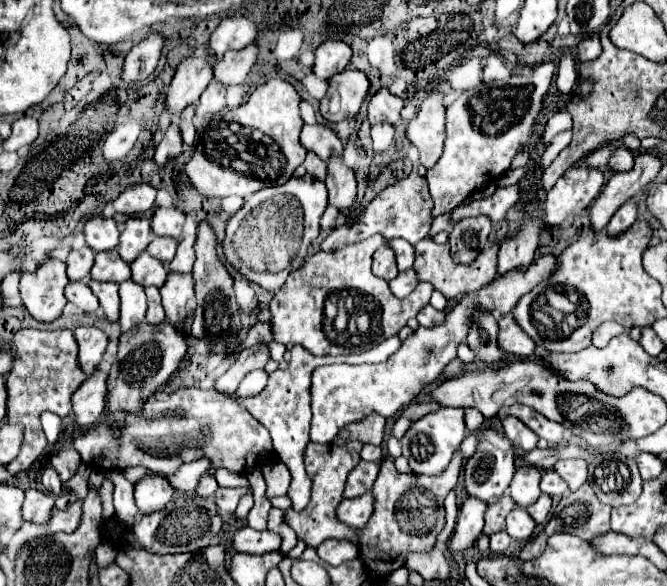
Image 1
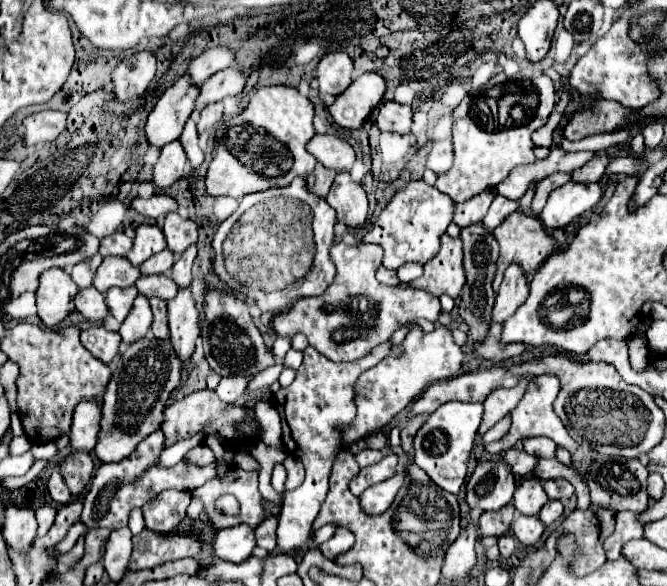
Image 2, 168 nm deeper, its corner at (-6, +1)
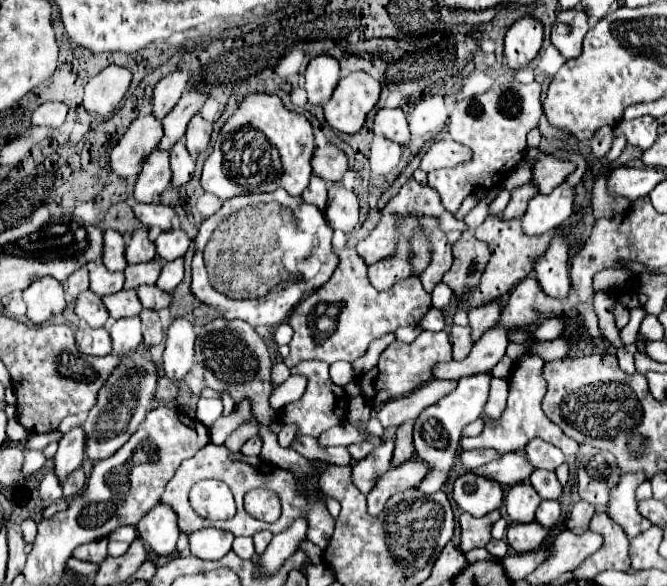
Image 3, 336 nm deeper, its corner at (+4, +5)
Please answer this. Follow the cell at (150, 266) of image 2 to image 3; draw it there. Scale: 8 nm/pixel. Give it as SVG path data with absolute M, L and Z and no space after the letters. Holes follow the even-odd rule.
M154 258L152 262L144 262L144 264L130 264L124 270L126 282L124 282L124 290L136 290L144 284L156 284L158 276L160 276L160 262L158 258Z

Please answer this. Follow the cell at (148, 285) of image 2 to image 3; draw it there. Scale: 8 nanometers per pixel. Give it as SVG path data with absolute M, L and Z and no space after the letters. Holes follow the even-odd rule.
M140 286L138 288L138 298L140 298L142 306L148 308L148 310L160 312L160 310L164 310L164 308L170 306L170 294L162 292L156 286Z

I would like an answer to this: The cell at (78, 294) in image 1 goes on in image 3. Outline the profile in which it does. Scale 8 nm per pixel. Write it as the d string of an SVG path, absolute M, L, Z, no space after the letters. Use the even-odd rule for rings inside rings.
M86 290L78 296L76 300L76 314L80 320L84 320L90 328L102 328L108 320L108 310L102 302L100 296L96 296L94 292Z

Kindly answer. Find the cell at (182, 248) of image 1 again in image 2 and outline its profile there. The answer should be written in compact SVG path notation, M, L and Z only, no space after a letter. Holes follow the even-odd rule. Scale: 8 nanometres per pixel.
M194 244L190 248L186 248L186 252L182 252L182 256L176 258L176 262L170 270L170 276L178 286L190 286L190 282L192 282L190 270L192 270L194 258L196 258L196 246Z

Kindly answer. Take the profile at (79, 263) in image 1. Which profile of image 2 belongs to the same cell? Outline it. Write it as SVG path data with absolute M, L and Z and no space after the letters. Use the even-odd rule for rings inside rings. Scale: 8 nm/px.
M92 256L92 260L82 260L78 262L72 270L70 270L70 276L72 280L80 286L80 288L88 288L92 286L92 280L94 280L94 274L96 274L96 268L100 266L102 262L102 256Z

